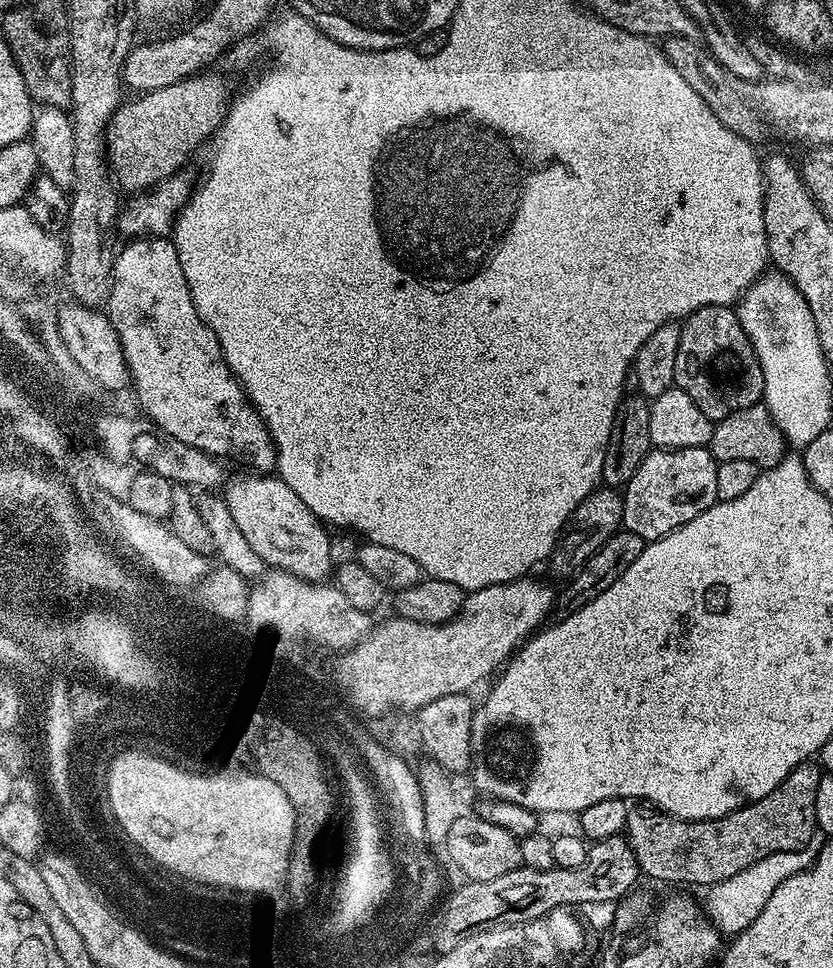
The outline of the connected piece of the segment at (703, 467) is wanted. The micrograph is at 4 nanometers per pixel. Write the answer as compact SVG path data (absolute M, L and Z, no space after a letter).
M707 447L703 448L656 448L634 470L634 478L623 485L623 531L638 534L651 542L678 530L686 522L698 518L717 503L717 460Z

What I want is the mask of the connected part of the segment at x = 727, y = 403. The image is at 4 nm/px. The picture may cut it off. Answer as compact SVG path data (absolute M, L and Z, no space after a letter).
M729 305L702 306L683 317L679 330L678 354L674 362L675 387L690 394L694 406L698 406L702 414L715 422L761 403L764 385L757 379L756 355L746 330L742 330L735 311Z

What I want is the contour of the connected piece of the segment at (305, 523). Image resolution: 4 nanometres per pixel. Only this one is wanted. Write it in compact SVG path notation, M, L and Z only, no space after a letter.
M248 474L236 480L222 493L230 516L260 555L265 565L273 569L299 576L303 580L320 582L333 571L332 548L328 545L325 525L317 520L312 511L304 505L302 498L286 486L276 474Z

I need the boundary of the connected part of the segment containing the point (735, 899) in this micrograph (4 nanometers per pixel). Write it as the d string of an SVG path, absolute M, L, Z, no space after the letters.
M809 846L793 852L770 854L758 862L754 862L754 866L746 866L746 870L726 878L720 884L711 885L707 889L708 908L706 904L706 915L708 919L725 937L735 936L737 932L744 930L750 922L754 922L754 918L758 918L758 914L762 914L766 902L770 902L770 896L788 878L803 872L804 869L812 865L816 853L817 849Z

